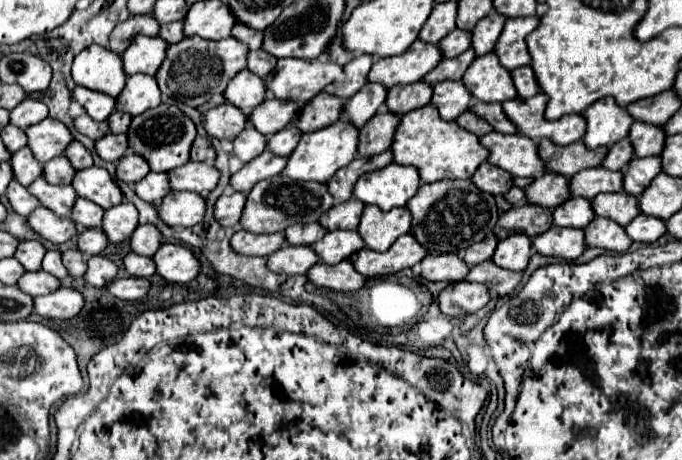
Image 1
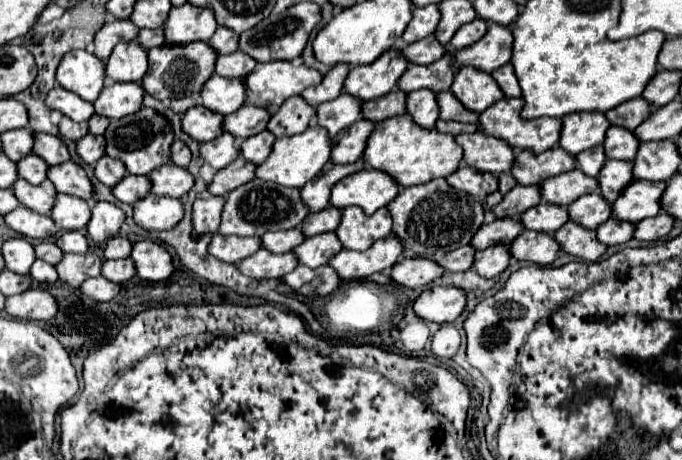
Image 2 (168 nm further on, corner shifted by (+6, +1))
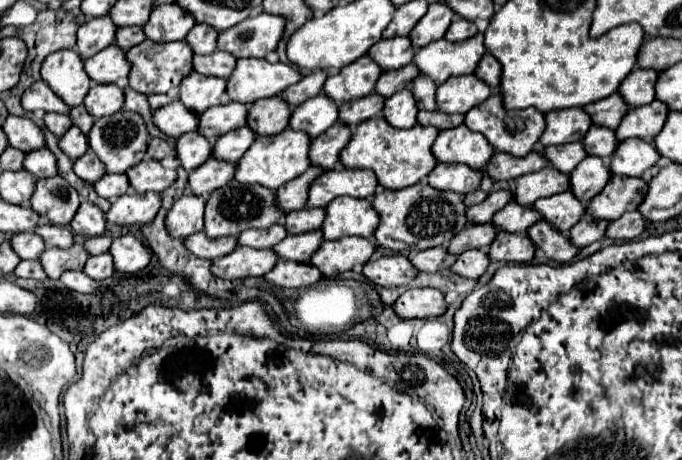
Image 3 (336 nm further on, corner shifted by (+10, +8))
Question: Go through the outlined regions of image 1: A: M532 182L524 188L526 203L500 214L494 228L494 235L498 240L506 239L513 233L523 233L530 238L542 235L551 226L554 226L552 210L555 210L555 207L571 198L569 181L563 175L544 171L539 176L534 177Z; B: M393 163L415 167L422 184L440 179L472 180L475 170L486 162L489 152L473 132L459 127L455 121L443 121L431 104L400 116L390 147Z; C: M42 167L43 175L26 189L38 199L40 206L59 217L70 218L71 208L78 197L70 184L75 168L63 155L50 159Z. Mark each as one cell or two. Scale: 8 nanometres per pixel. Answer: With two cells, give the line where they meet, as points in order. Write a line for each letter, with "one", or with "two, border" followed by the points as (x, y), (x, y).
A: two, border (526, 203), (538, 204), (552, 209)
B: one
C: two, border (42, 175), (51, 184), (70, 184)

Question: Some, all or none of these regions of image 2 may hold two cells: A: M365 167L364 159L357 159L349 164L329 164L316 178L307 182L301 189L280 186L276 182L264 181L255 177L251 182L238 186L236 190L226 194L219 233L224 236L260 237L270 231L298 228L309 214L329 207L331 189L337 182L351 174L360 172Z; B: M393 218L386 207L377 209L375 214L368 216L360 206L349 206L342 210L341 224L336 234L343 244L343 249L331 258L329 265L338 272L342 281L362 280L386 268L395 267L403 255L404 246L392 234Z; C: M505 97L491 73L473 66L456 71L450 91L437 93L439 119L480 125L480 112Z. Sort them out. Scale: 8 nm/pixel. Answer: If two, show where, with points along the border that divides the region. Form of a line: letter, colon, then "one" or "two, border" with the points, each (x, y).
A: two, border (300, 189), (300, 196), (312, 211)
B: two, border (391, 234), (377, 239), (367, 249), (361, 251), (343, 249)
C: two, border (450, 90), (465, 106), (479, 112)

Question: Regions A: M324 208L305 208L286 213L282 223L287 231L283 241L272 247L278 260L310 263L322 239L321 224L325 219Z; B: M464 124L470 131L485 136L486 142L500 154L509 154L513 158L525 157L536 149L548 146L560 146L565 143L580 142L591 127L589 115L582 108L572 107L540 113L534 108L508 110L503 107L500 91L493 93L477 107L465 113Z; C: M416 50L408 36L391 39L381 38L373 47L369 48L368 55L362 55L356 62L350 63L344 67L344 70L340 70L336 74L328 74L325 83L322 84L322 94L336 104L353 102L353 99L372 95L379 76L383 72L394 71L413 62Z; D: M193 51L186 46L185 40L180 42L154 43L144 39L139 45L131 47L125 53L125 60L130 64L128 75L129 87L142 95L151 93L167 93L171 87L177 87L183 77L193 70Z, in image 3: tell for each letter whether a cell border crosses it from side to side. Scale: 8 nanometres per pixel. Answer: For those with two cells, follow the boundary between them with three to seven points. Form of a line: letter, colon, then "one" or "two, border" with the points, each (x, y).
A: two, border (319, 230), (303, 232), (287, 235)
B: two, border (544, 113), (544, 129), (537, 139), (537, 148)
C: two, border (368, 53), (376, 62), (384, 71)
D: one

